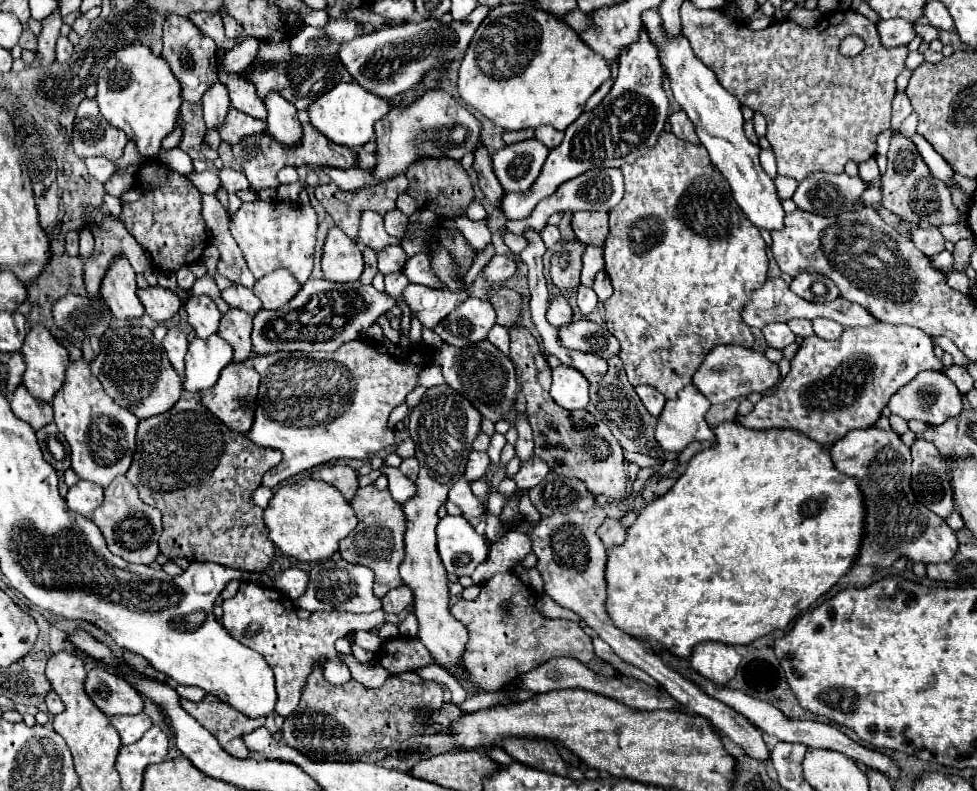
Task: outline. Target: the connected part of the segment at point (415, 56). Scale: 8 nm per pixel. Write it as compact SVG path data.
M476 7L468 15L468 19L452 21L448 25L436 19L424 19L420 23L406 21L400 25L384 27L380 31L366 33L360 39L342 45L340 59L354 77L354 81L360 83L366 91L384 99L392 99L398 93L404 93L418 85L426 71L458 61L460 55L466 53L474 31L478 29L488 11L488 7Z

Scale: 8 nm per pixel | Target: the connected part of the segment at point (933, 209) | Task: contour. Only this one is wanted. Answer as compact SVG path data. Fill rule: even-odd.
M898 131L894 133L888 149L888 169L880 177L880 191L882 191L882 207L902 217L904 221L910 223L934 221L934 225L944 225L944 223L958 223L960 219L960 211L952 205L948 187L930 175L930 169L922 161L914 143L904 135L900 135Z

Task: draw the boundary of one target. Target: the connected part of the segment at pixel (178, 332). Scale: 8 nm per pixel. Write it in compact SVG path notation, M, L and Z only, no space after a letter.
M170 329L162 341L166 353L168 353L168 359L172 363L172 367L176 369L178 375L182 375L184 371L184 355L186 355L186 349L188 349L188 339L184 335L182 329Z

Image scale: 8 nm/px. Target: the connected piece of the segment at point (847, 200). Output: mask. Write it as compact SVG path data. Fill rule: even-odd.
M812 173L798 185L792 199L802 211L836 217L850 211L852 201L858 199L866 187L860 177L848 177L846 173Z

